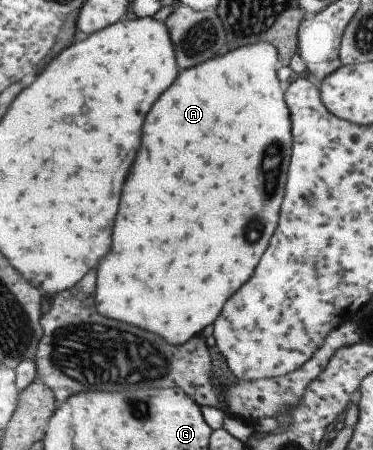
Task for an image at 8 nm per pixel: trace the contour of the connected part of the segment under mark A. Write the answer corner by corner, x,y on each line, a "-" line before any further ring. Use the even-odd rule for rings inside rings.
270,42
248,44
233,52
229,51
227,56
217,56
199,66
192,66
182,71
175,81
175,88
171,88
171,92
167,92
167,96
163,96
163,100
155,104
151,116
147,116
147,128
143,128
143,152
139,152
139,160
135,160
135,168
131,168
127,188
123,188
123,204
119,208
119,220
115,222
113,254
101,260
97,267
98,284
94,298
103,316
115,320
119,318
123,322
155,332
173,345
183,345
196,335
200,335
205,326
213,325
222,315
226,303
255,275
262,257
270,247
271,238
277,232
280,222
279,212
281,204
284,204
283,198
294,149
290,105
286,102
287,88
277,76
277,70
281,65
280,50
274,44

